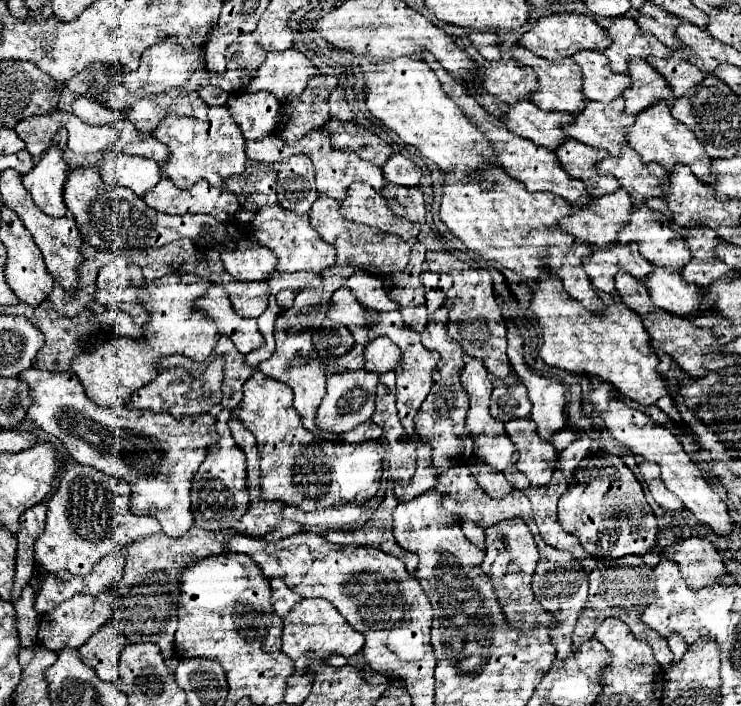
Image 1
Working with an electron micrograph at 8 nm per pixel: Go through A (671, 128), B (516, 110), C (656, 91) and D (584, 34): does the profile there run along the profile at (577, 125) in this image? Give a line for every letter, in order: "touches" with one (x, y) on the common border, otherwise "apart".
A: touches (627, 127)
B: touches (563, 123)
C: touches (624, 106)
D: apart

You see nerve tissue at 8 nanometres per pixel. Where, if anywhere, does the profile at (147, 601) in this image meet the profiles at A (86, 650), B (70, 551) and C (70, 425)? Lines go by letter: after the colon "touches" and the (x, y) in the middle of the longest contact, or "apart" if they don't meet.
A: touches (119, 631)
B: touches (143, 537)
C: touches (176, 536)

